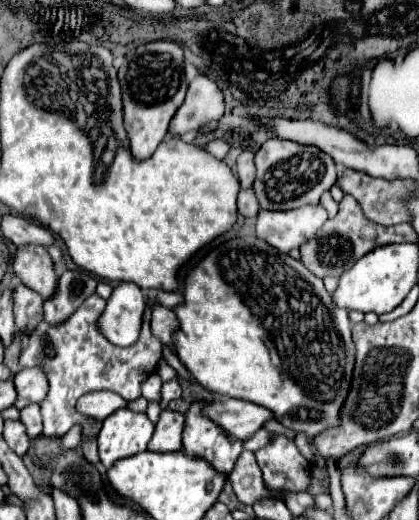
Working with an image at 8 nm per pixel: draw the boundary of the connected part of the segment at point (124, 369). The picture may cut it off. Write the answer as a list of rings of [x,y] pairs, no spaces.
[[[91,294],[79,310],[61,326],[49,326],[41,322],[37,330],[25,340],[25,348],[21,350],[19,364],[21,366],[41,366],[49,380],[49,394],[41,402],[43,414],[43,434],[47,436],[65,436],[75,424],[81,426],[81,436],[85,440],[93,440],[99,434],[101,422],[75,412],[75,402],[79,396],[95,390],[113,390],[121,394],[125,400],[141,398],[141,384],[155,372],[159,360],[163,358],[163,344],[151,334],[150,320],[153,306],[159,304],[157,298],[147,296],[147,304],[143,315],[143,323],[139,340],[127,348],[119,348],[97,330],[95,320],[103,312],[103,298],[99,294]]]

